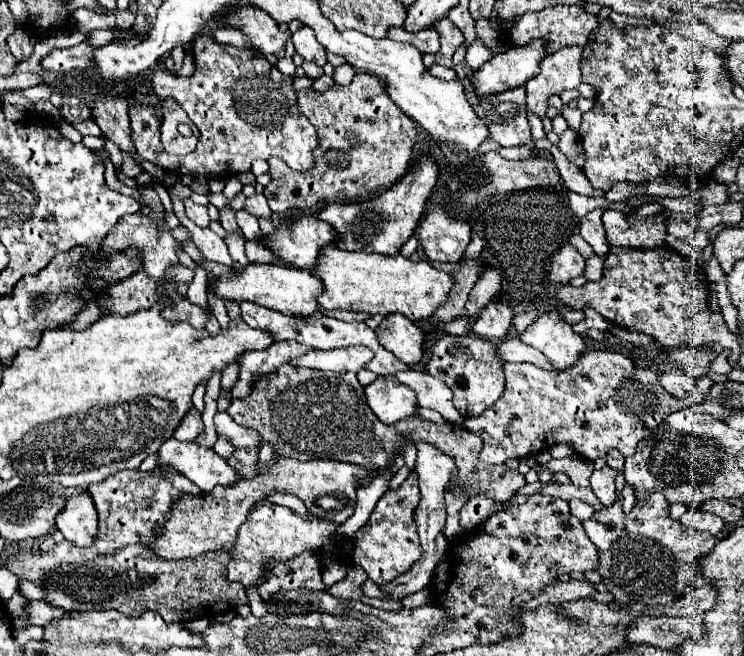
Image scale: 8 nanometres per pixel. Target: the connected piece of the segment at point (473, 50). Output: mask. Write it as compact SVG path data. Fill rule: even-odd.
M476 38L476 42L474 42L472 46L468 46L464 60L470 64L470 68L472 68L472 72L474 72L474 70L478 70L480 64L486 62L486 54L490 54L490 50Z

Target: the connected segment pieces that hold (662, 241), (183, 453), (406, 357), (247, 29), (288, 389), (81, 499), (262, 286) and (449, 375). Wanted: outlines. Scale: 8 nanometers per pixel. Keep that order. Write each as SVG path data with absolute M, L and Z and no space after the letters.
M606 210L604 216L606 242L610 248L664 248L666 246L666 216L648 216L636 222L626 222L626 216L616 210Z
M168 438L162 442L160 464L170 464L186 478L190 478L202 492L212 492L214 486L232 486L242 476L228 466L228 460L218 456L212 448L198 446L194 442L180 442L176 438Z
M388 314L376 328L380 344L390 350L398 360L412 366L422 360L424 328L404 314Z
M236 6L228 12L228 26L242 30L252 46L262 54L278 54L286 50L286 42L290 38L290 30L282 32L266 12L254 6Z
M282 364L280 368L276 368L276 372L260 376L254 382L248 396L234 398L226 412L234 418L236 424L258 430L258 434L262 438L261 443L272 444L276 456L282 456L282 458L300 458L300 460L328 458L328 460L358 464L358 466L364 466L368 470L382 470L408 444L428 442L428 444L436 446L440 452L454 458L458 474L452 478L450 490L456 498L460 498L460 496L466 496L466 498L486 496L494 502L506 502L508 498L514 496L516 490L526 486L526 478L520 476L518 470L508 470L506 466L488 466L488 464L480 462L482 438L478 434L466 430L464 426L448 424L448 422L434 424L434 422L424 420L424 418L414 418L414 420L406 418L404 422L398 422L398 424L392 424L392 426L382 424L376 418L376 414L370 410L370 406L366 404L364 386L358 382L356 374L330 374L330 372L320 372L320 370L314 370L314 368L296 368L292 364Z
M88 494L70 498L62 516L56 520L56 528L70 544L80 548L92 546L98 538L98 520L92 498Z
M248 264L242 272L230 272L228 276L220 276L212 290L228 300L250 300L264 308L278 310L282 314L290 316L310 316L318 310L318 296L322 294L322 280L314 276L308 270L296 270L296 268L284 268L278 264Z
M442 334L430 346L430 360L426 364L426 372L434 378L440 378L452 388L456 410L464 418L470 418L482 414L502 394L504 388L502 364L504 362L498 356L498 348L494 340L484 340L476 334L468 334L468 336Z

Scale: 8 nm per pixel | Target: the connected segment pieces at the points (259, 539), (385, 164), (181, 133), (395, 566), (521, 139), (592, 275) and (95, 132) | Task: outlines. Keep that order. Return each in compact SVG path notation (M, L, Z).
M272 502L256 504L254 512L250 512L250 520L240 528L238 544L234 552L230 552L232 562L228 568L228 580L240 582L246 588L258 586L262 576L272 566L270 560L288 562L294 556L300 556L304 552L320 552L328 544L336 542L336 528L338 524L334 520L328 520L322 516L310 516L310 520L304 520L292 508L278 506Z
M356 72L350 86L332 86L326 92L300 90L296 96L298 110L318 132L318 160L306 172L290 170L276 156L268 160L272 182L264 188L264 196L272 212L308 210L318 202L362 202L372 198L372 194L380 196L404 176L416 144L418 126L392 102L378 76Z
M164 100L164 118L161 122L161 142L166 152L184 156L196 148L199 130L176 100Z
M414 472L414 474L410 474L406 478L406 482L400 488L396 488L394 492L386 492L380 498L380 502L376 504L376 508L374 508L374 512L370 516L368 526L358 530L354 534L354 540L348 542L348 546L342 544L340 554L344 558L350 556L350 560L354 560L354 564L360 564L366 570L370 580L373 580L376 584L390 584L395 577L398 578L401 574L408 572L410 566L421 558L422 550L420 550L420 540L414 520L414 508L416 506L418 506L418 476Z
M524 86L494 94L488 100L480 100L476 114L490 130L488 138L498 142L500 146L532 144Z
M590 256L588 260L586 260L586 272L584 272L584 276L588 278L588 280L600 280L602 278L602 264L604 264L604 256Z
M84 120L84 122L76 122L76 124L72 124L82 136L102 136L102 130L98 128L98 124L94 122L94 120Z

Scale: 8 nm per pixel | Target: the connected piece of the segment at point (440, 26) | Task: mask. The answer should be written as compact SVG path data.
M442 18L438 24L434 24L434 30L440 34L440 50L436 54L436 64L454 68L452 56L454 56L456 48L462 46L462 42L464 42L462 30L450 18Z

